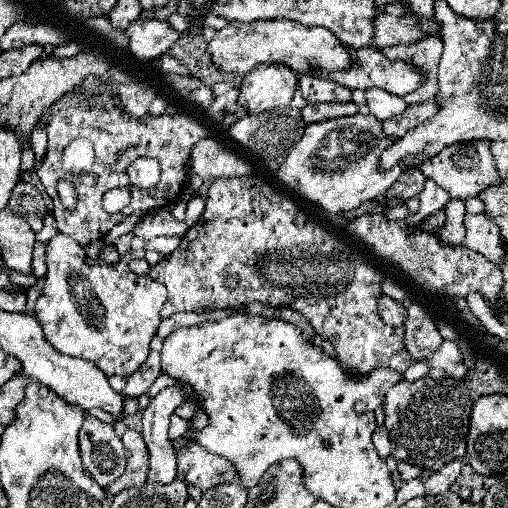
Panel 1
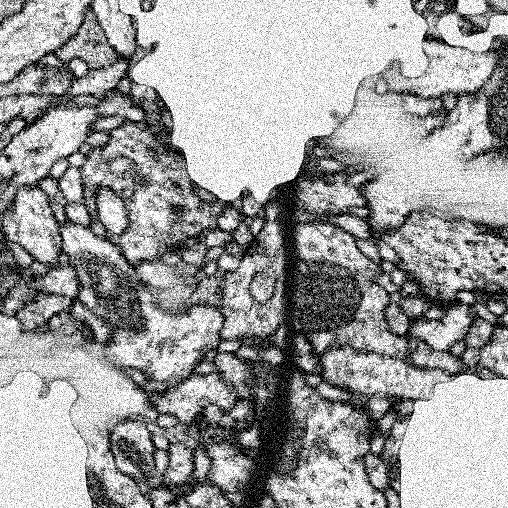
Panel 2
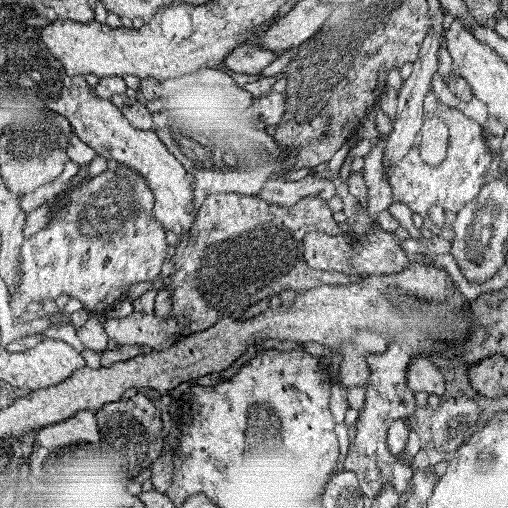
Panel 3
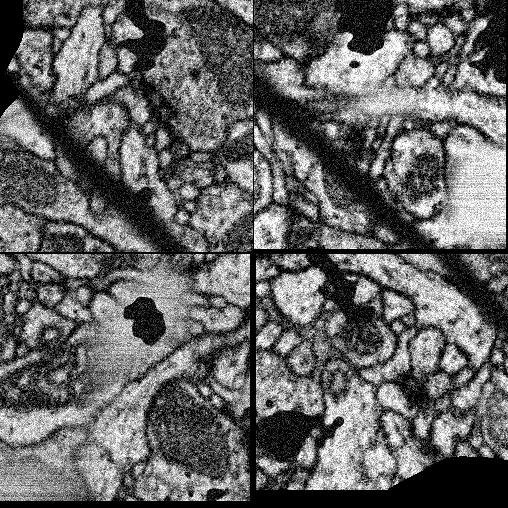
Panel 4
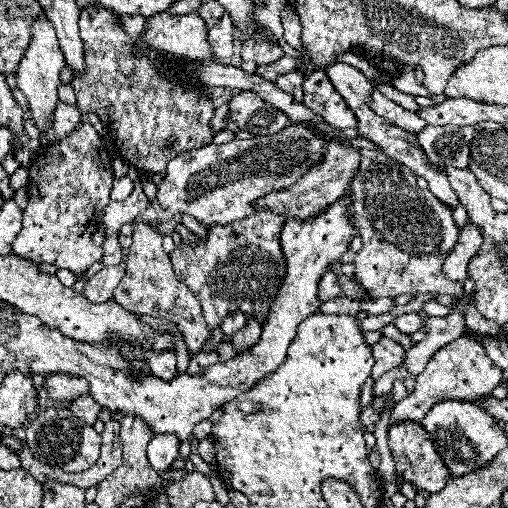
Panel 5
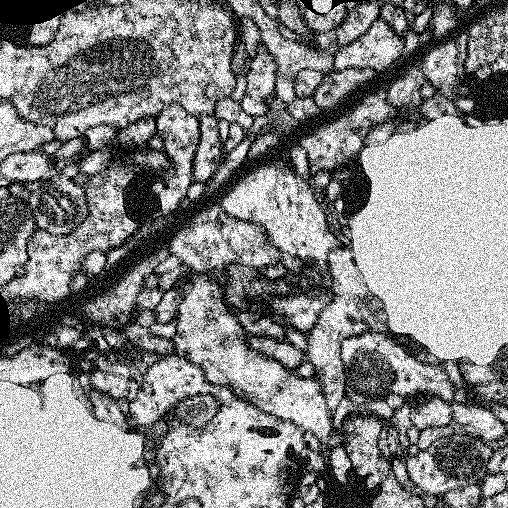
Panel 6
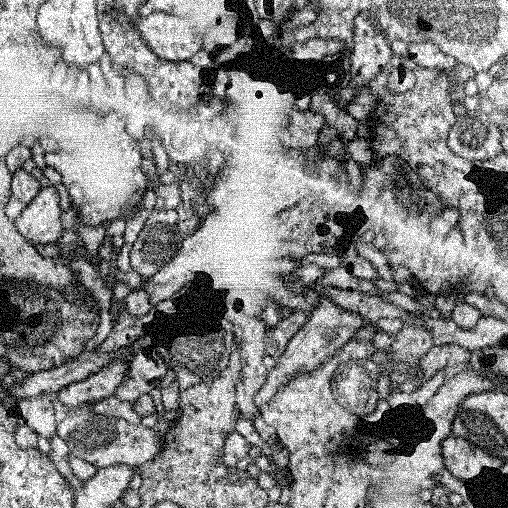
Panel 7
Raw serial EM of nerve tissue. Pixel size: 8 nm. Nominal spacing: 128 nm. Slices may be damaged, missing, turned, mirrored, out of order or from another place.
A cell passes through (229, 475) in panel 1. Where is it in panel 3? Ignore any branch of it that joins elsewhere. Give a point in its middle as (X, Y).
(369, 459)

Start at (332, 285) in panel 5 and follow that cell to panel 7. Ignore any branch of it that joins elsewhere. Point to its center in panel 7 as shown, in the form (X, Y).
(361, 268)

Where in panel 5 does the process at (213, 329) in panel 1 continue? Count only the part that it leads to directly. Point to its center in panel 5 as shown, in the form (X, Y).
(304, 426)

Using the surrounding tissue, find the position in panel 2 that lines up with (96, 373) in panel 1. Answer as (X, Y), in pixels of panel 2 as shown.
(141, 387)

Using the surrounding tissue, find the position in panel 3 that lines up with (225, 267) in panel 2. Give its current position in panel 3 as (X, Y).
(362, 231)

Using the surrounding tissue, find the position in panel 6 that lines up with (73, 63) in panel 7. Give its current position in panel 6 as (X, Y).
(436, 63)

